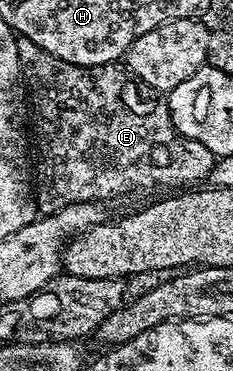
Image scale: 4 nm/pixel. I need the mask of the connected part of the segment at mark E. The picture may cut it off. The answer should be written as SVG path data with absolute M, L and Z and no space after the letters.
M21 38L17 44L19 62L28 66L28 83L37 87L37 93L31 96L31 108L34 113L37 111L35 195L38 213L57 212L69 204L106 202L132 188L149 188L152 184L193 186L201 182L196 180L204 176L206 179L212 173L215 157L201 144L193 144L184 159L173 159L165 166L152 161L150 141L166 144L174 139L170 108L165 102L139 106L136 113L125 108L132 85L120 80L122 75L116 70L116 64L84 68L47 54L47 50L30 40Z

